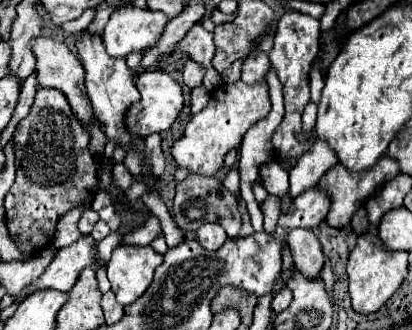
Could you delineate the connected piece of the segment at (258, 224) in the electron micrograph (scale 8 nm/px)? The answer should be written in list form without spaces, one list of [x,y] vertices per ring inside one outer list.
[[[271,69],[269,75],[267,75],[267,85],[269,85],[269,93],[271,93],[271,103],[273,103],[273,109],[269,111],[269,115],[265,119],[261,119],[259,123],[255,123],[243,137],[243,143],[241,143],[241,157],[239,157],[239,173],[241,173],[241,197],[243,201],[247,203],[249,207],[249,215],[251,215],[251,221],[253,221],[253,229],[255,231],[261,231],[263,229],[263,213],[259,209],[259,203],[255,201],[255,195],[253,195],[253,189],[251,189],[251,183],[259,179],[259,173],[257,173],[257,167],[261,163],[267,163],[267,161],[273,161],[273,145],[271,145],[271,133],[275,131],[275,127],[281,123],[283,119],[283,93],[281,93],[281,83],[275,75],[275,71]]]

